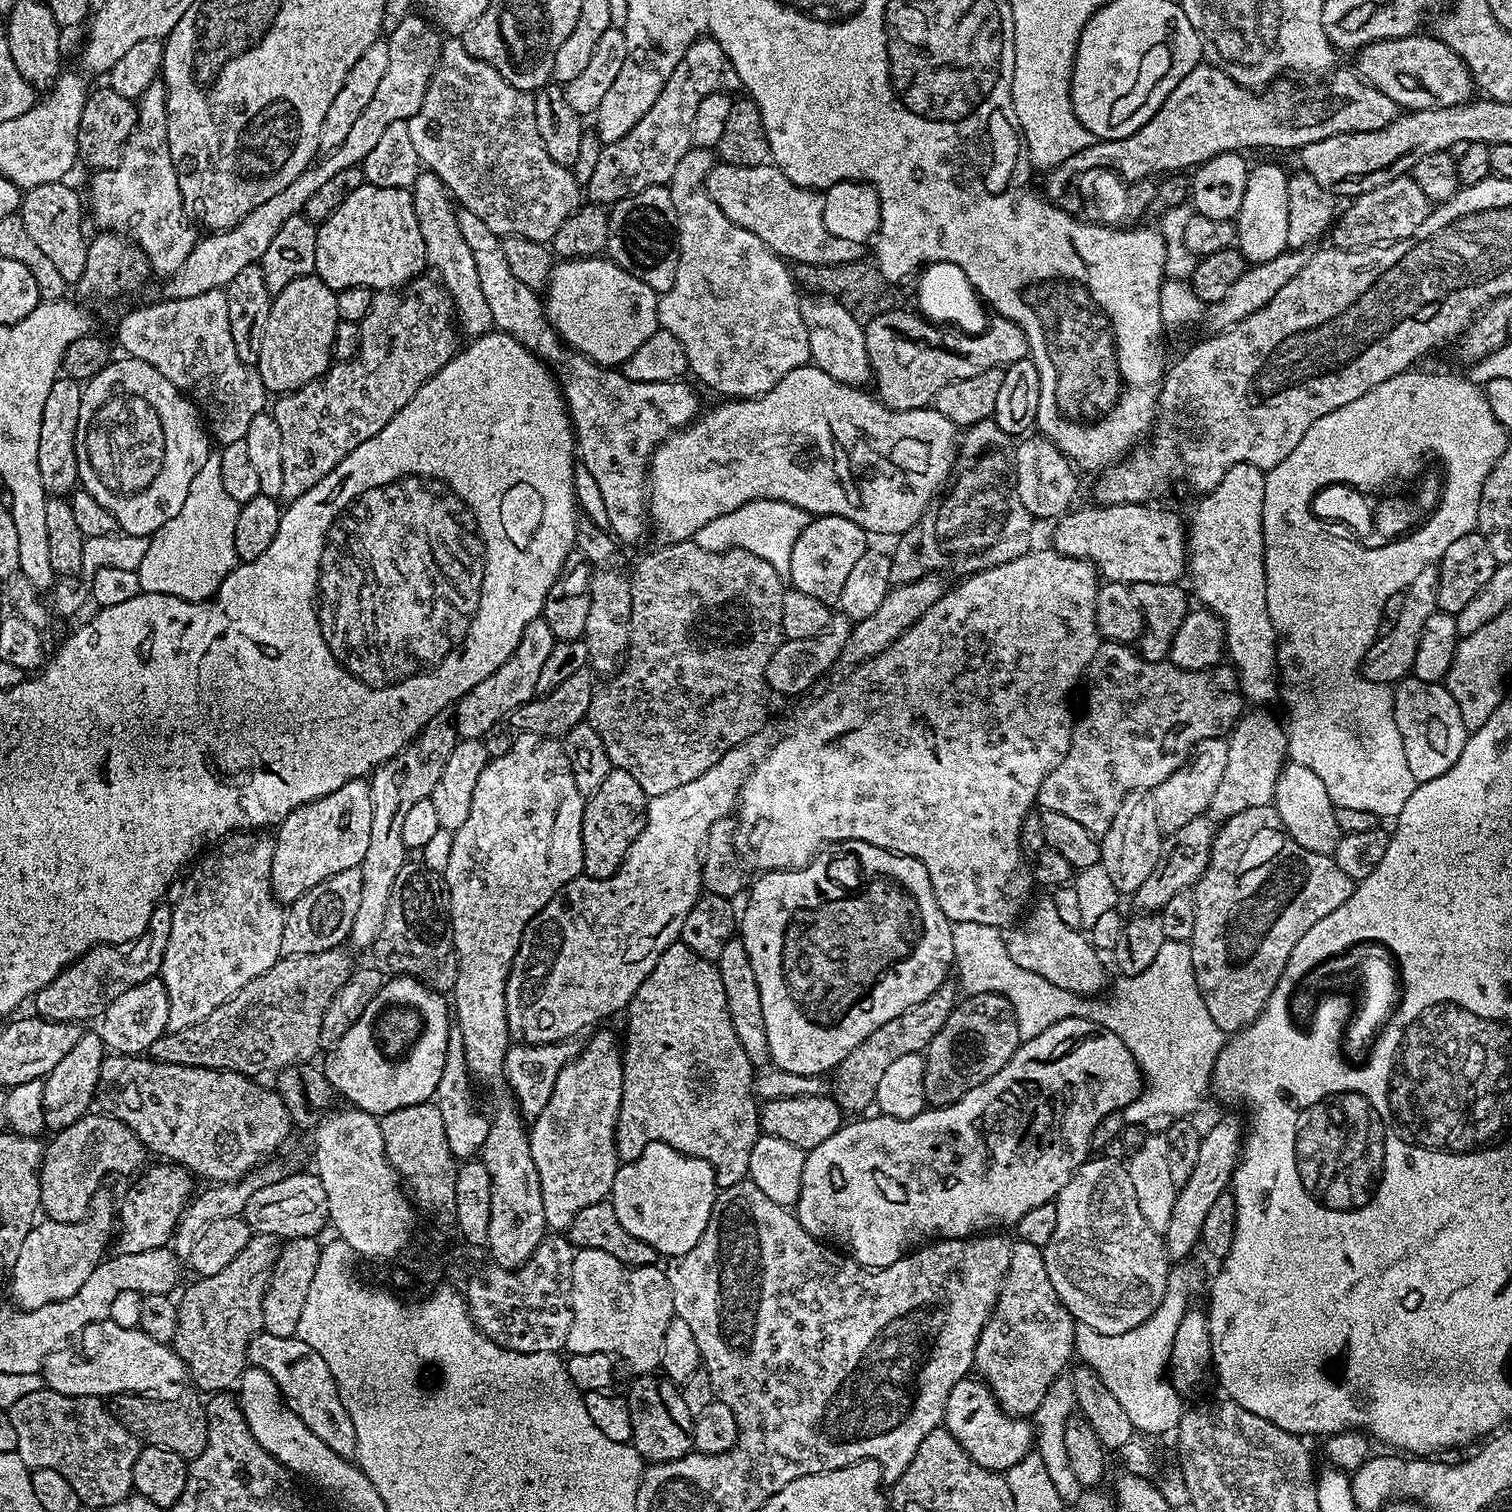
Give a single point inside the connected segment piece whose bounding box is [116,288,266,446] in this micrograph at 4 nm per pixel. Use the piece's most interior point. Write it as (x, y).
(188, 341)

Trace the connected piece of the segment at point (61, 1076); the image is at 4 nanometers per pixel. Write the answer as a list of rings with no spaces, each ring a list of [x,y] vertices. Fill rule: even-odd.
[[[81,1031],[78,1042],[74,1042],[74,1050],[50,1070],[50,1074],[43,1077],[44,1097],[44,1127],[53,1133],[60,1132],[74,1122],[87,1115],[96,1099],[96,1087],[100,1085],[100,1067],[104,1061],[106,1049],[99,1031]],[[52,1128],[52,1129],[51,1129]]]

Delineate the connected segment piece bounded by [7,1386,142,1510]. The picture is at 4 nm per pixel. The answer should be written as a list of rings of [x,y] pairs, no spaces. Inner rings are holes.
[[[45,1386],[19,1399],[7,1414],[18,1437],[16,1452],[24,1465],[30,1470],[58,1470],[74,1486],[81,1505],[98,1510],[128,1499],[133,1491],[134,1461],[142,1445],[111,1411],[102,1413],[100,1420],[83,1420],[80,1415],[84,1408],[80,1404],[81,1397],[58,1394]]]

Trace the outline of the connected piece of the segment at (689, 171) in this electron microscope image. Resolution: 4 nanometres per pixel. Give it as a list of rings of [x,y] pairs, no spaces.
[[[691,147],[686,154],[682,154],[682,162],[678,162],[671,180],[666,185],[670,190],[670,202],[674,202],[676,249],[680,253],[678,254],[678,270],[674,274],[674,286],[670,286],[670,290],[662,293],[658,300],[658,324],[670,334],[674,334],[674,338],[678,338],[678,342],[682,342],[682,350],[686,350],[688,359],[688,372],[696,375],[706,387],[713,388],[718,394],[717,397],[751,398],[766,394],[774,386],[778,386],[778,382],[782,382],[782,378],[786,378],[786,374],[790,374],[790,370],[798,370],[803,364],[811,361],[810,334],[806,330],[806,322],[802,322],[802,310],[800,309],[802,296],[801,293],[796,293],[798,285],[789,265],[776,253],[771,252],[768,244],[762,242],[762,238],[758,238],[758,234],[750,234],[750,230],[730,222],[730,218],[726,218],[726,214],[722,214],[722,210],[718,210],[714,198],[710,198],[708,187],[704,183],[710,174],[713,163],[714,156],[709,149]]]

